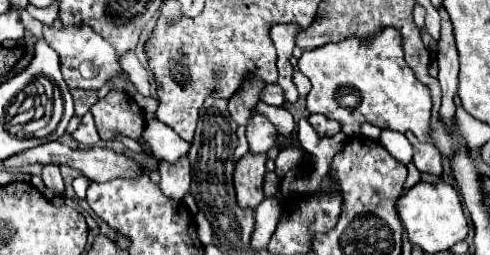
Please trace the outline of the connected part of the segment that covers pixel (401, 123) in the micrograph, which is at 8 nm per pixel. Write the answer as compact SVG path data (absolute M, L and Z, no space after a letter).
M383 27L381 31L377 31L375 33L375 37L371 35L371 37L347 37L347 39L343 39L343 41L339 41L339 43L327 43L327 45L323 45L323 47L319 47L319 49L313 49L313 51L303 51L303 55L301 55L301 59L299 59L299 63L297 63L297 67L299 67L299 71L305 75L305 77L309 77L309 81L311 81L311 91L309 91L309 95L307 95L307 103L317 103L317 113L321 113L321 115L325 115L327 119L335 119L335 121L339 121L341 123L341 127L343 129L347 129L347 135L359 135L361 133L361 125L363 123L373 123L373 125L377 125L377 127L381 127L381 129L393 129L393 131L399 131L399 133L407 133L407 131L413 131L413 135L421 141L421 143L433 143L433 137L431 137L431 95L429 95L429 87L427 85L423 85L417 77L415 77L415 71L407 65L407 61L405 61L405 53L403 53L403 41L401 41L401 33L393 27Z

